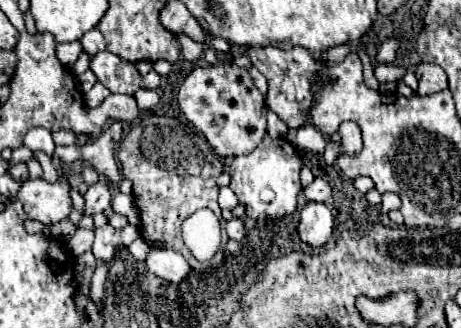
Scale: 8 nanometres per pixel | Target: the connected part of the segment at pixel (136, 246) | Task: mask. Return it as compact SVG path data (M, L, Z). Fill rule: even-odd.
M138 237L136 241L132 241L130 245L128 245L128 251L134 255L134 259L136 261L144 261L148 255L148 243L144 243L144 239L142 237Z

